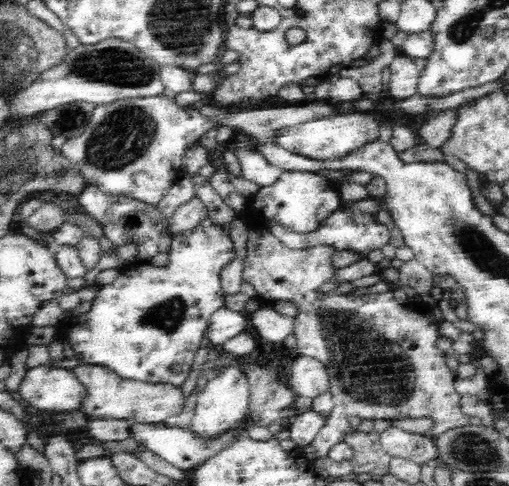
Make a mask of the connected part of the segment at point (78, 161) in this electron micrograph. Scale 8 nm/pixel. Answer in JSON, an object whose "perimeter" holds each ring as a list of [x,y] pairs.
{"perimeter":[[[162,95],[149,97],[132,97],[122,100],[96,104],[86,128],[80,136],[68,139],[60,148],[60,155],[68,162],[72,170],[85,176],[90,185],[99,188],[106,195],[128,196],[146,204],[157,205],[166,196],[170,185],[181,173],[182,156],[194,142],[213,128],[212,123],[202,117],[192,106],[180,107],[175,101]]]}

